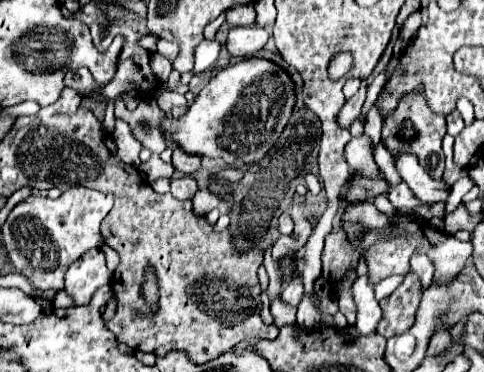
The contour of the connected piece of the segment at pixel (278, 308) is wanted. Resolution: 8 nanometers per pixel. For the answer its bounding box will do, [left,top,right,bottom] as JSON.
[272,295,296,325]

